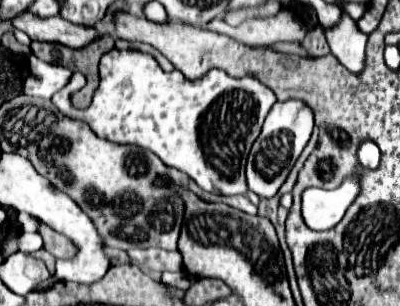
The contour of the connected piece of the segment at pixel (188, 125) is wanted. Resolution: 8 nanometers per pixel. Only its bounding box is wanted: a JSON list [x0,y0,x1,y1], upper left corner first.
[52,48,276,194]

